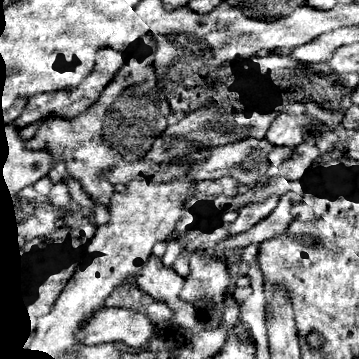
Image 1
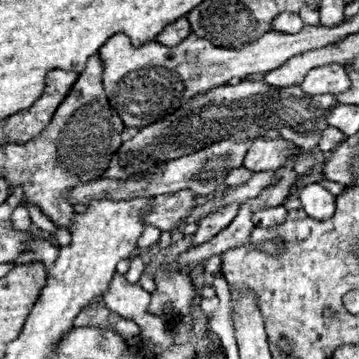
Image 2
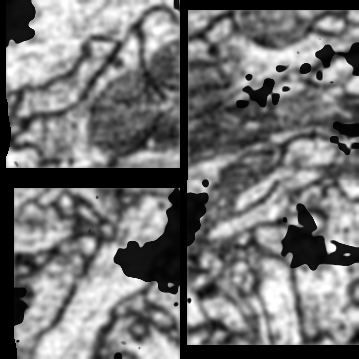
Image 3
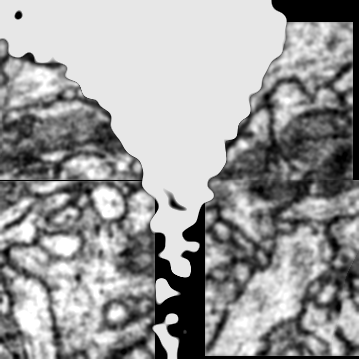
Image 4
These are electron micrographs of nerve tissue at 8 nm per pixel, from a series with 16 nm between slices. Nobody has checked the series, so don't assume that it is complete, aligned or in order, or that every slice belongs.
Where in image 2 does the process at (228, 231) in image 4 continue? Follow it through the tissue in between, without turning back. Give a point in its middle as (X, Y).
(21, 217)

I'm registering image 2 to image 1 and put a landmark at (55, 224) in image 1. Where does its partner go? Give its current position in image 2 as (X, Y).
(18, 249)

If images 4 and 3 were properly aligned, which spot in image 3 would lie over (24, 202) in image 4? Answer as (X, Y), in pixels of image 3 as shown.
(268, 181)

